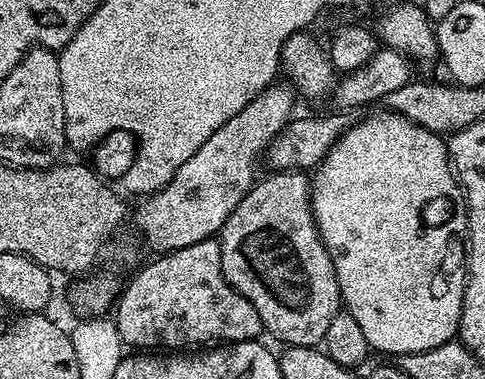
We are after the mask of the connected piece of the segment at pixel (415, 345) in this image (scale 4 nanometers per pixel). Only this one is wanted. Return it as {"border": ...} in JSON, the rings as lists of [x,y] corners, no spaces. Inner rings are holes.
{"border":[[[388,109],[381,111],[381,113],[367,116],[365,121],[355,124],[354,127],[346,126],[337,140],[329,146],[328,151],[325,152],[325,158],[317,164],[311,175],[311,206],[313,224],[321,234],[323,245],[331,257],[331,265],[335,269],[344,310],[349,311],[351,317],[355,317],[359,329],[363,329],[363,337],[367,337],[369,346],[374,352],[386,351],[390,357],[396,357],[435,349],[439,345],[450,342],[458,334],[465,296],[469,216],[465,205],[465,193],[453,170],[446,140],[438,132],[423,129],[405,116]]]}

